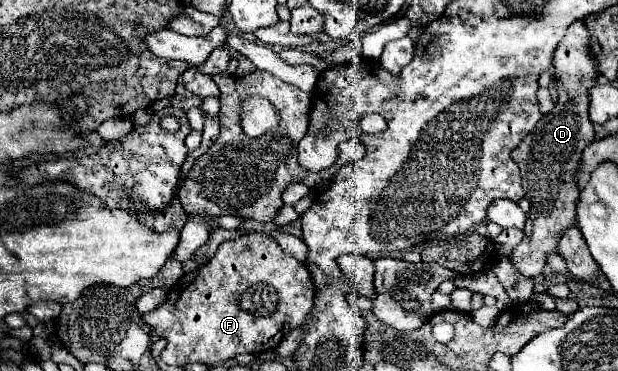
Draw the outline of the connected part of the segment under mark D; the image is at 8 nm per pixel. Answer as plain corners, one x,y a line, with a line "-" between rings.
582,20
574,22
568,28
564,40
554,52
558,102
554,110
540,120
534,132
526,134
522,142
512,150
512,160
522,172
522,188
526,190
526,198
532,204
530,212
544,214
526,222
528,228
524,240
508,256
514,268
526,278
534,278
544,272
546,254
556,252
558,236
562,234
562,230
576,224
576,200
580,194
576,174
582,160
582,152
590,142
594,142
596,134
588,118
588,88
596,84
598,70
594,68
594,60
590,60
588,40
590,34
586,32
586,24

